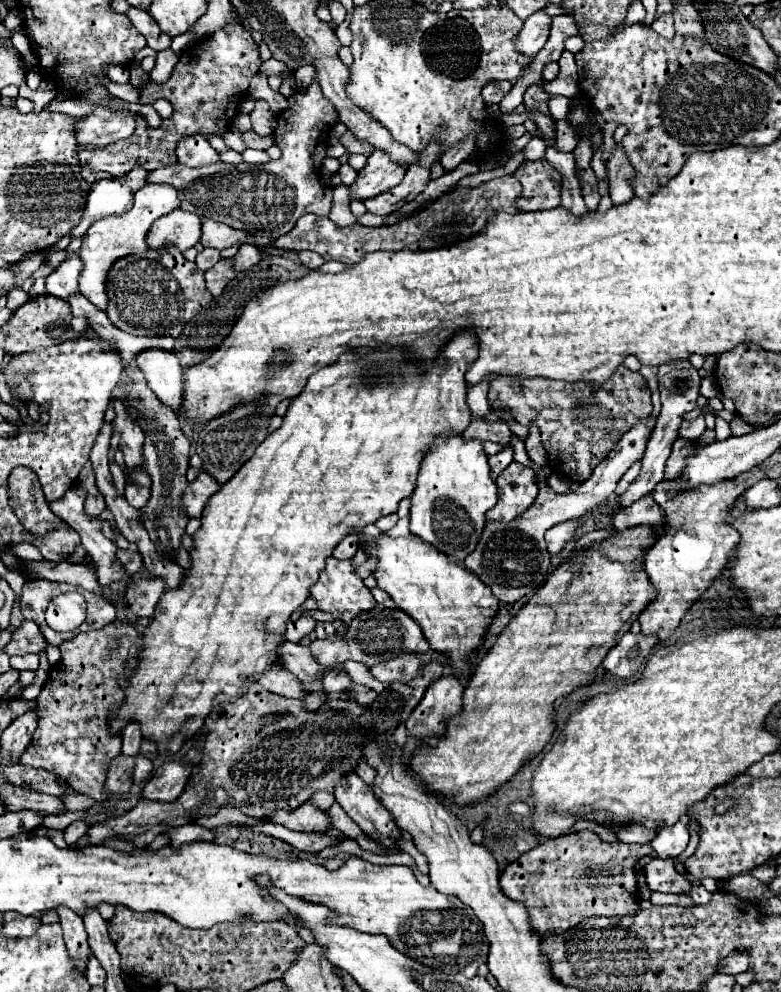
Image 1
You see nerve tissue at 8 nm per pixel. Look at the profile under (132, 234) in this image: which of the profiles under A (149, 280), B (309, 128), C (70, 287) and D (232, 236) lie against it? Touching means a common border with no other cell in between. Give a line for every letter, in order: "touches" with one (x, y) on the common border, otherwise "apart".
A: touches (110, 267)
B: touches (171, 185)
C: touches (80, 272)
D: apart

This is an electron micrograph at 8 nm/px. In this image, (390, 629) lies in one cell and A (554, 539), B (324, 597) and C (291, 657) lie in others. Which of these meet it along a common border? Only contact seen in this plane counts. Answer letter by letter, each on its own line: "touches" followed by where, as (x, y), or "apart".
A: apart
B: touches (362, 612)
C: touches (314, 657)

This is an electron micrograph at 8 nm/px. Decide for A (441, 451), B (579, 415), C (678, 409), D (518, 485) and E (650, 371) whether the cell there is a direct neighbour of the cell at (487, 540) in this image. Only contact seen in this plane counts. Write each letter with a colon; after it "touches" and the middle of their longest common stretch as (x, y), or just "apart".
A: touches (477, 542)
B: touches (615, 445)
C: touches (646, 445)
D: touches (520, 515)
E: touches (649, 421)

